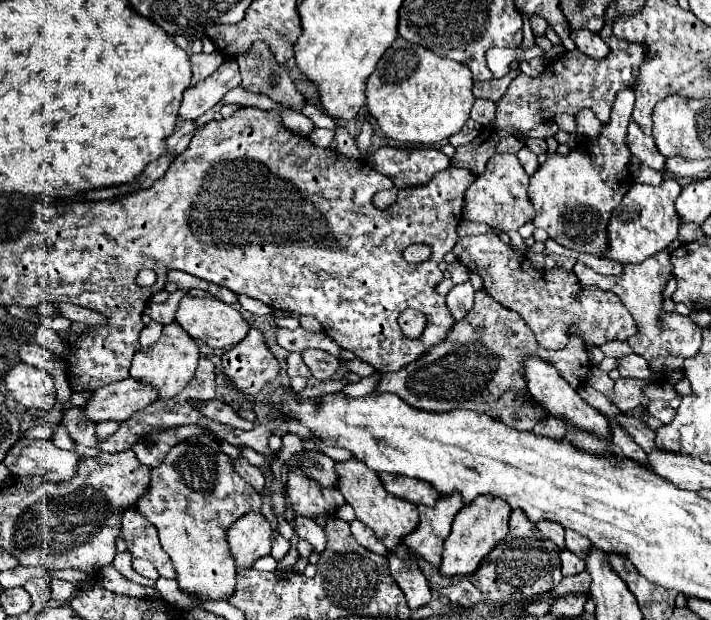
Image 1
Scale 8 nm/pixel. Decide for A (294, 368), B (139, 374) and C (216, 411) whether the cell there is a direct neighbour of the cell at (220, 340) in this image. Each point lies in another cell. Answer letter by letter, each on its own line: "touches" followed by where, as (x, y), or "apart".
A: apart
B: touches (184, 330)
C: apart

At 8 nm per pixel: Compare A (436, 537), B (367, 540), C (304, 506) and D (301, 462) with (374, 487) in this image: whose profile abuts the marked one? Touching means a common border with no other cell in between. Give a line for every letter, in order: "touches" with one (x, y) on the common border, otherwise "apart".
A: touches (412, 530)
B: touches (373, 532)
C: touches (342, 495)
D: touches (338, 473)

